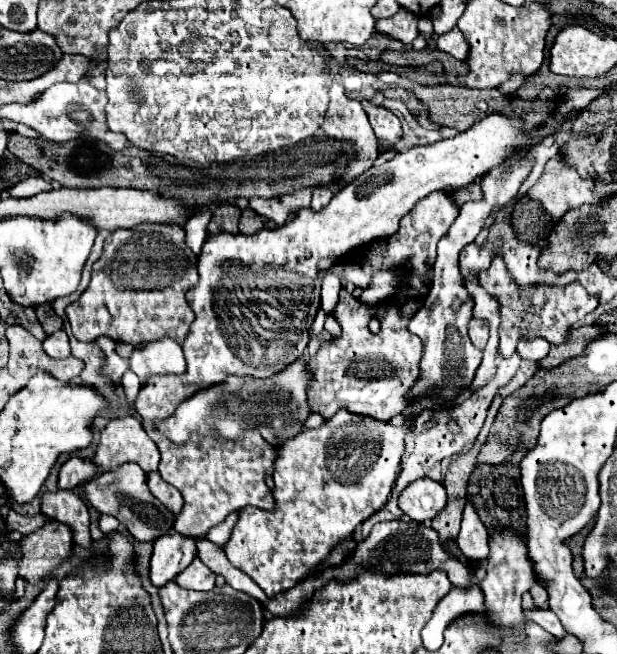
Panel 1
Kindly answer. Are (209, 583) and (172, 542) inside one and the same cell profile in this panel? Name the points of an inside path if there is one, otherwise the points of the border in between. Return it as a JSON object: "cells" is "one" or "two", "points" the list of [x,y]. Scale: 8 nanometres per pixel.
{"cells":"two","points":[[174,582],[175,577],[178,577],[179,573],[185,571],[185,569],[187,569],[187,567],[191,565],[191,563],[198,556]]}

